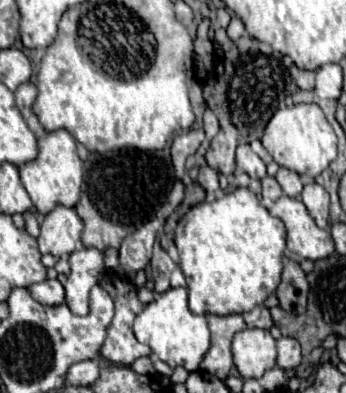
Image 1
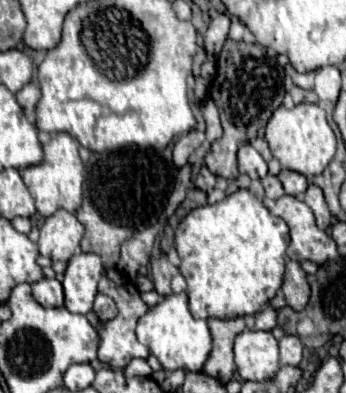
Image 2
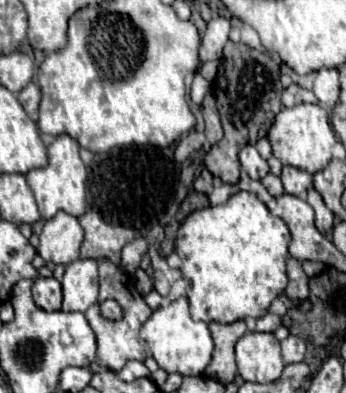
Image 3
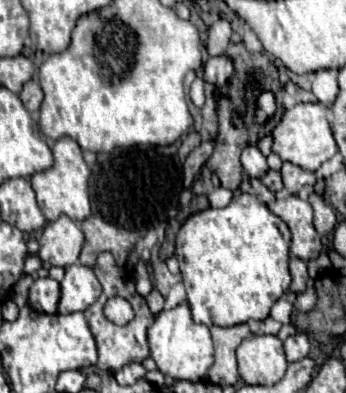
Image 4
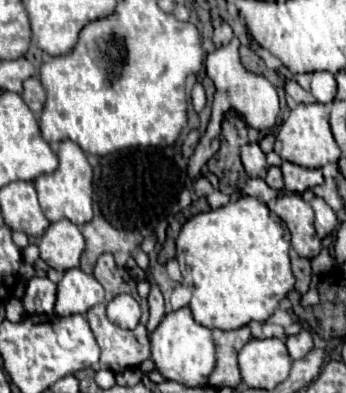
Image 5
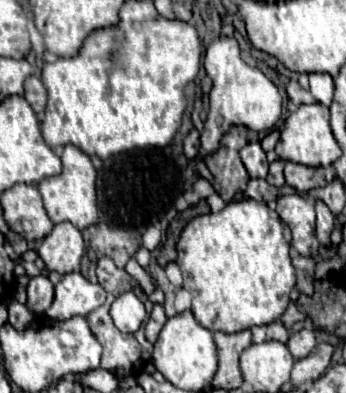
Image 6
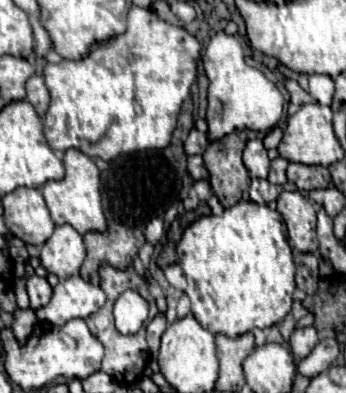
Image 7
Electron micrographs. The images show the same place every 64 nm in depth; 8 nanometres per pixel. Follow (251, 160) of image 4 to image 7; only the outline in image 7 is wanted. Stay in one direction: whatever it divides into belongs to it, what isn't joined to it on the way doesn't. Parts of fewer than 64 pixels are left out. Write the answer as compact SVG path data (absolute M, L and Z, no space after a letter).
M250 140L244 148L242 154L244 166L248 168L252 178L266 178L268 176L268 168L270 168L270 160L266 156L266 148L262 144L262 140Z

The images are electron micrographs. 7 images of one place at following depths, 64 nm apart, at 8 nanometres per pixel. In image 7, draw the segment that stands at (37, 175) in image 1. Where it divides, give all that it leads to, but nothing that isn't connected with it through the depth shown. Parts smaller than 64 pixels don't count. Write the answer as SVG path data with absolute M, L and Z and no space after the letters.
M68 148L64 152L64 166L66 174L62 180L48 180L42 186L42 194L50 216L56 224L72 224L80 234L86 232L106 232L106 220L100 204L100 170L92 162L90 156L76 148Z

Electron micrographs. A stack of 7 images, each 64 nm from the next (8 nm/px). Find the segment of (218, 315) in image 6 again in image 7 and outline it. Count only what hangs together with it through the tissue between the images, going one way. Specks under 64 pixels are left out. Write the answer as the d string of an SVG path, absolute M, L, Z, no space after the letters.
M238 202L230 208L226 208L220 216L202 216L198 218L196 222L192 222L186 232L182 234L176 250L178 250L178 258L180 258L180 266L184 270L184 276L186 276L186 282L188 282L188 288L186 288L186 294L190 296L192 300L192 314L196 316L196 320L208 328L210 332L214 334L226 334L226 336L240 336L240 332L250 332L254 328L270 328L278 322L282 322L282 318L290 312L290 306L292 306L292 292L296 288L294 284L294 260L292 260L292 250L286 239L286 230L282 218L276 210L270 210L266 204L256 204L256 202Z

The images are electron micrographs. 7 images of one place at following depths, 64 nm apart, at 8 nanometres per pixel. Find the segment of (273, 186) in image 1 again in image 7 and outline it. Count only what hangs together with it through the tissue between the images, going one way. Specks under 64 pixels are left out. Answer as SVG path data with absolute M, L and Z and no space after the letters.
M276 158L276 160L270 164L268 182L270 182L270 184L284 184L284 182L286 182L286 166L288 166L288 162L286 162L284 158Z

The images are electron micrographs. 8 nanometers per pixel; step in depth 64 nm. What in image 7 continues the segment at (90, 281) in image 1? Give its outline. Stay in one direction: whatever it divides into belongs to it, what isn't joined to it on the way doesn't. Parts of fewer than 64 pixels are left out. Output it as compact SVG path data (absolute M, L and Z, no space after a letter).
M78 274L58 282L48 306L38 308L38 320L48 320L50 324L62 326L72 318L88 318L92 312L100 310L106 302L106 294L100 286L92 286Z

